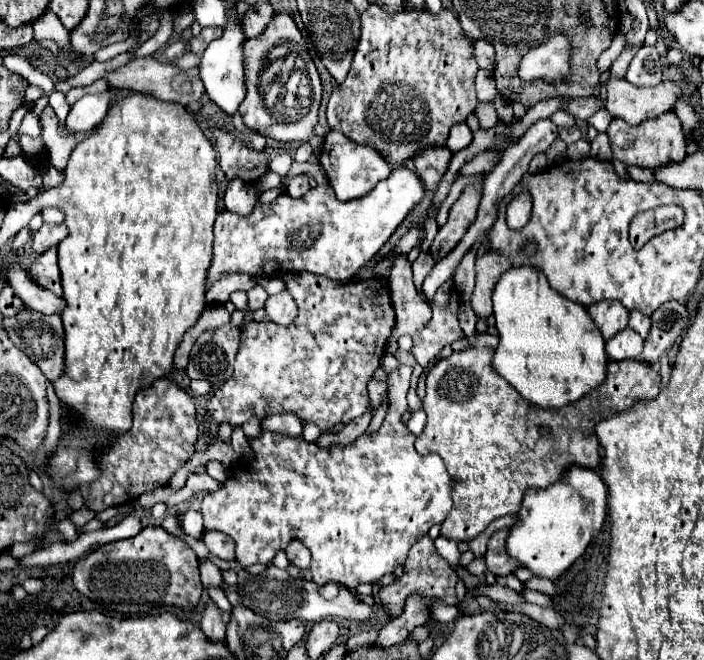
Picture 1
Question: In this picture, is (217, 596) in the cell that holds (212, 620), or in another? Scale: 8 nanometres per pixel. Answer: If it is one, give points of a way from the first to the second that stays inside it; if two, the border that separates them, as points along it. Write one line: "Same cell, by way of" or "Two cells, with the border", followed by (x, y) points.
Two cells, with the border (207, 599), (213, 601), (213, 603), (215, 603), (215, 605), (217, 605), (217, 607), (221, 609), (221, 611), (230, 614)

